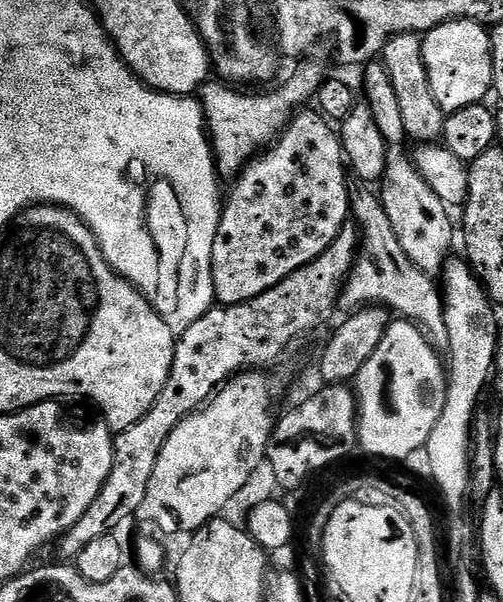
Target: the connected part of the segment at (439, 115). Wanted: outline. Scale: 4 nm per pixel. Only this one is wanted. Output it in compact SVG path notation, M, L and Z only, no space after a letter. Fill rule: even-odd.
M418 35L392 36L382 53L383 65L391 78L398 104L401 105L402 120L408 136L419 141L437 141L443 136L446 112L440 109L436 95L432 91L432 83L428 77L428 69L423 57L423 39Z

